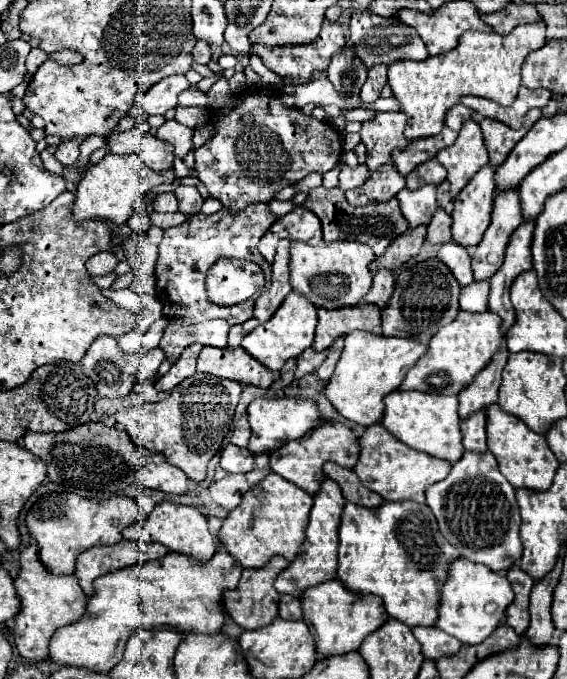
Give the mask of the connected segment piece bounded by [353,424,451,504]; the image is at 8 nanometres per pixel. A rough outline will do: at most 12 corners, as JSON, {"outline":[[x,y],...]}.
{"outline":[[381,424],[359,438],[353,472],[389,502],[425,502],[451,464]]}

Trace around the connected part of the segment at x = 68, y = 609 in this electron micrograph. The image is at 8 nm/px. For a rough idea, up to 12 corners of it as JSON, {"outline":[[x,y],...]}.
{"outline":[[35,544],[21,552],[15,646],[41,662],[55,630],[81,620],[87,596],[55,576]]}

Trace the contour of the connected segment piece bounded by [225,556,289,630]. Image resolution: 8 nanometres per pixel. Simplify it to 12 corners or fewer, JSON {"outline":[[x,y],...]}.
{"outline":[[275,556],[265,568],[243,570],[225,610],[243,630],[277,618],[273,580],[289,562]]}

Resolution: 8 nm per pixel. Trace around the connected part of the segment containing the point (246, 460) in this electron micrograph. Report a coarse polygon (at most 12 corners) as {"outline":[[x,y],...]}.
{"outline":[[229,444],[221,452],[221,468],[231,474],[253,470],[253,454]]}

